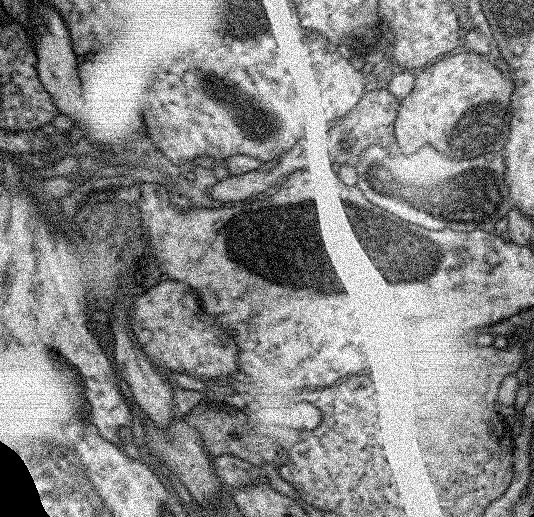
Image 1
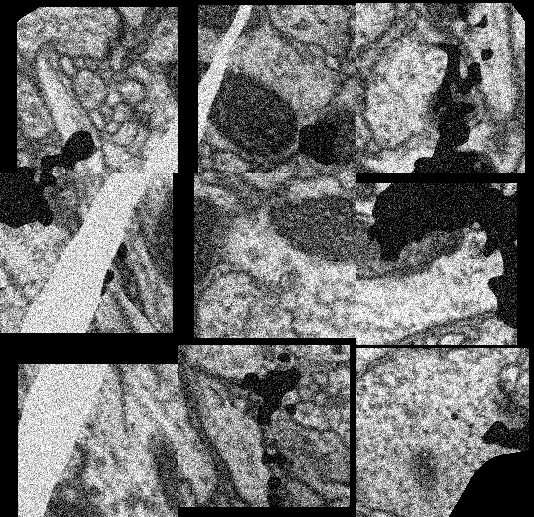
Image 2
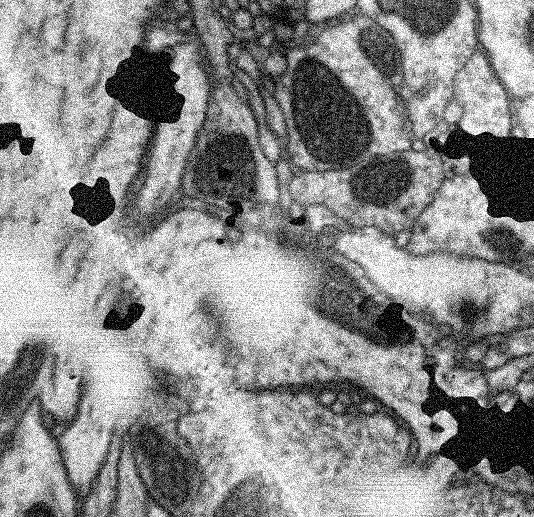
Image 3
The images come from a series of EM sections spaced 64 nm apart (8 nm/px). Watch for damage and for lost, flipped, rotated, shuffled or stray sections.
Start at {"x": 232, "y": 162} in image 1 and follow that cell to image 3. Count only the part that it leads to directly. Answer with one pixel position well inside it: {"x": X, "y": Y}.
{"x": 278, "y": 122}

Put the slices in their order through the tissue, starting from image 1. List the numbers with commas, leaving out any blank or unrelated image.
1, 2, 3

